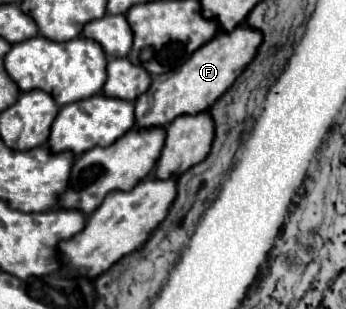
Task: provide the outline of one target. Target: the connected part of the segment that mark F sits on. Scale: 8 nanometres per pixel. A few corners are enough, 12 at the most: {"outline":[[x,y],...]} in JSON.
{"outline":[[218,33],[134,101],[136,129],[208,111],[262,35]]}

